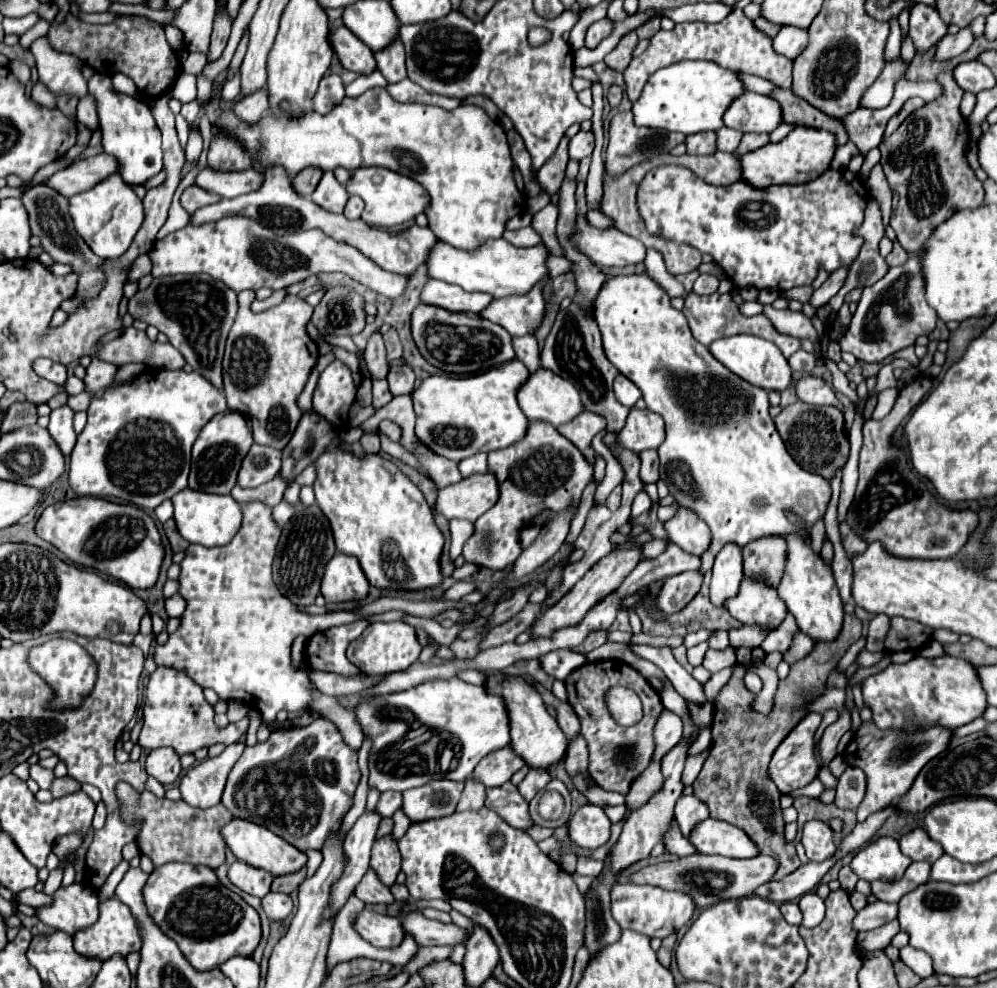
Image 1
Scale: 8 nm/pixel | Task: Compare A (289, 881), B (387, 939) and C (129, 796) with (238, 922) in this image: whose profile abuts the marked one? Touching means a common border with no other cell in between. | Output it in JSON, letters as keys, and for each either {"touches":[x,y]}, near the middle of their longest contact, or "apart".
{"A":"apart","B":"apart","C":{"touches":[185,863]}}

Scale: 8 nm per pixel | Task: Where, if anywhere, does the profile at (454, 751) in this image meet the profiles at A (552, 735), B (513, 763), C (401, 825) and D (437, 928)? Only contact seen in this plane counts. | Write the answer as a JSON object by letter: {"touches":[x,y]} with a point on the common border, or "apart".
{"A":{"touches":[507,710]},"B":{"touches":[487,756]},"C":"apart","D":"apart"}

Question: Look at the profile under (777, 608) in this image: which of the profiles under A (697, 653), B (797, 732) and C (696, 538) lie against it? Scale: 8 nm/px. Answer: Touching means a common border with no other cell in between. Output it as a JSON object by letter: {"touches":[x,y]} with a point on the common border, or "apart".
{"A":"apart","B":"apart","C":"apart"}

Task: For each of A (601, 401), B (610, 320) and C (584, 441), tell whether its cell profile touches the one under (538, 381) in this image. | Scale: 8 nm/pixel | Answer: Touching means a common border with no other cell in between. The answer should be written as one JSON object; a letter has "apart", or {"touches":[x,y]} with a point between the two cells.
{"A":{"touches":[569,381]},"B":"apart","C":{"touches":[571,421]}}

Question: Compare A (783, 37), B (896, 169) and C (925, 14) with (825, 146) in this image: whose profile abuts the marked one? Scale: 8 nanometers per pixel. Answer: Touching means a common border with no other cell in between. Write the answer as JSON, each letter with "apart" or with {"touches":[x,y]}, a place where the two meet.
{"A":"apart","B":"apart","C":"apart"}

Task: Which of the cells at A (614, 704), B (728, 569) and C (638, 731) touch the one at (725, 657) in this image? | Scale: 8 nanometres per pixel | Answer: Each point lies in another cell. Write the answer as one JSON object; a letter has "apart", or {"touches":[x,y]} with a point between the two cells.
{"A":"apart","B":"apart","C":"apart"}

